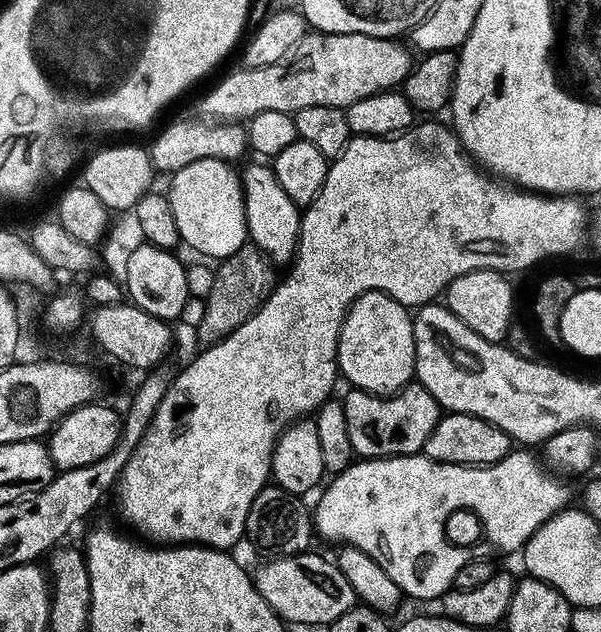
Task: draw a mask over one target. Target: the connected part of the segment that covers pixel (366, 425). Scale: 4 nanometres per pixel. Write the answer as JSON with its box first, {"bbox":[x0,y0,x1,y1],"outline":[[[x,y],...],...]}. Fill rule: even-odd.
{"bbox":[342,382,442,458],"outline":[[[418,382],[407,384],[390,396],[373,396],[361,388],[348,390],[342,396],[346,410],[346,430],[350,430],[350,446],[360,458],[378,456],[415,456],[423,453],[426,438],[434,434],[442,415],[440,403]]]}

